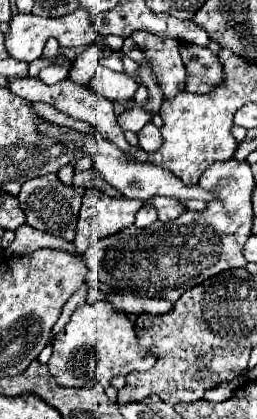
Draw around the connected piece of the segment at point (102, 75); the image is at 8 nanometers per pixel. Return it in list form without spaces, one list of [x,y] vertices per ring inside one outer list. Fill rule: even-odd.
[[[98,67],[94,79],[90,81],[92,89],[114,103],[126,105],[128,99],[136,93],[136,81],[124,73],[110,71],[106,67]]]

